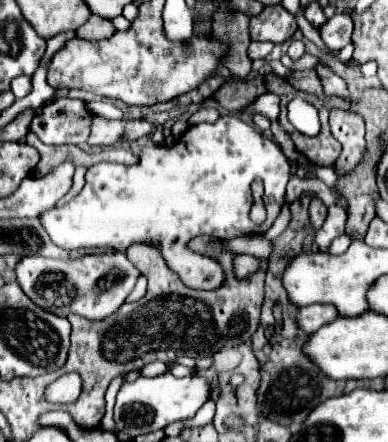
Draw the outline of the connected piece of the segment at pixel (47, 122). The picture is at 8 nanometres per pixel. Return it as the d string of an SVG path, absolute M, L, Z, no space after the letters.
M56 99L34 115L30 131L48 145L80 145L86 143L90 135L92 113L86 109L84 101L78 99Z

